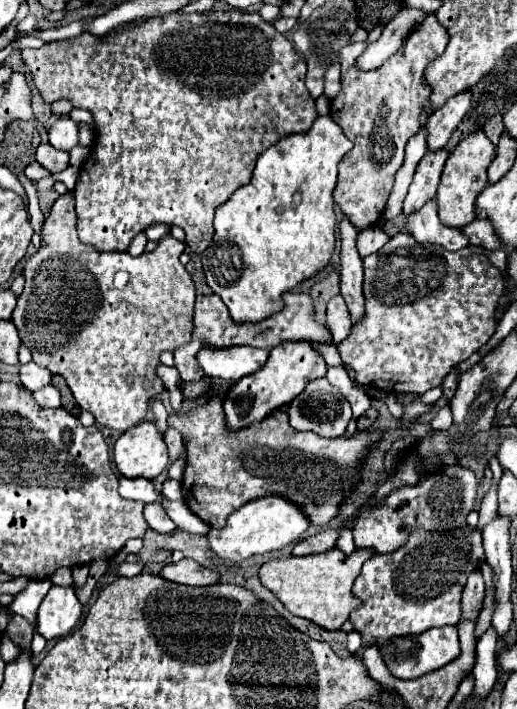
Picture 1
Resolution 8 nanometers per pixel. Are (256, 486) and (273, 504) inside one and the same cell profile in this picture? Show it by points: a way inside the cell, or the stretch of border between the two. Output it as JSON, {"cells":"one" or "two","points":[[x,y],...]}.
{"cells":"two","points":[[230,516],[248,501],[271,494],[280,494],[287,497],[287,500],[297,503],[301,510],[304,510],[304,513],[308,515],[309,522]]}

